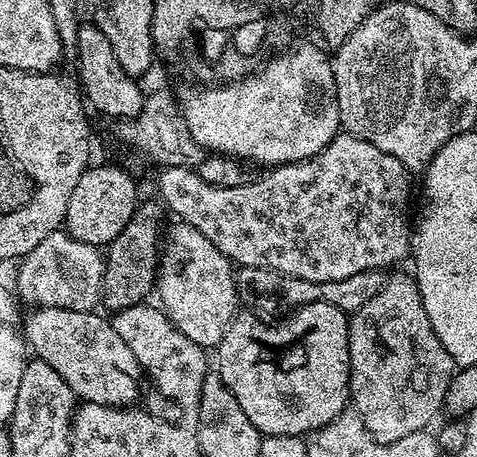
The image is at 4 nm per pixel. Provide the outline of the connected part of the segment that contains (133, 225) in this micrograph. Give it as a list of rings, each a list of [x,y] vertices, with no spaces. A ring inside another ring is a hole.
[[[139,203],[128,226],[124,226],[124,230],[120,230],[118,237],[105,249],[100,304],[101,307],[111,308],[111,313],[115,314],[128,307],[141,305],[145,296],[149,292],[151,295],[155,287],[156,273],[160,268],[158,223],[162,220],[163,212],[163,209],[155,204]]]

